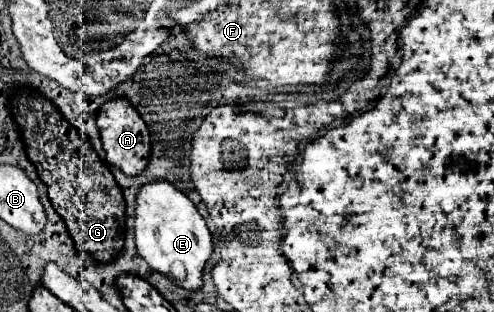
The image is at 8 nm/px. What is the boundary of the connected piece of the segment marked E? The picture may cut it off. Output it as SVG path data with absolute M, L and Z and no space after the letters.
M165 180L145 184L137 194L135 242L151 270L167 276L185 290L201 290L203 270L213 254L213 236L193 202Z

